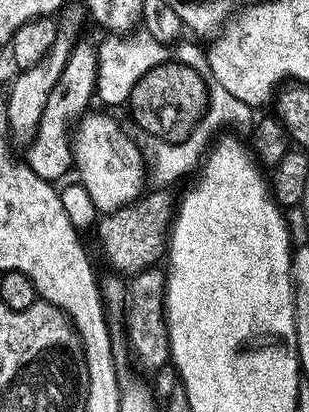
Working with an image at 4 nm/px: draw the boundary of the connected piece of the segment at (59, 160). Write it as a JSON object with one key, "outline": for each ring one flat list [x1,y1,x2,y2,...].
{"outline":[[75,46,70,53,68,65,64,65,64,73,60,81,48,93,48,105,44,105,44,113,38,122,38,132,25,148,25,162,29,163,36,177,44,177,51,181,59,181,74,167,73,149,71,147,72,128,80,117,86,115,98,86,98,53,93,46]]}

